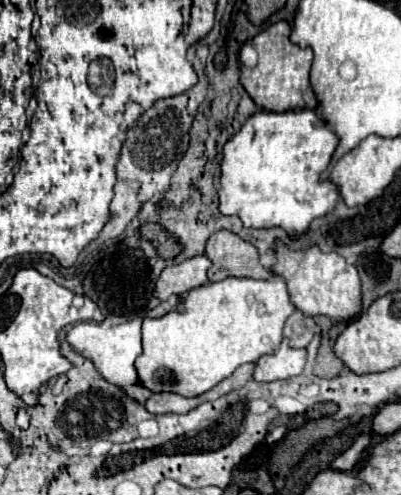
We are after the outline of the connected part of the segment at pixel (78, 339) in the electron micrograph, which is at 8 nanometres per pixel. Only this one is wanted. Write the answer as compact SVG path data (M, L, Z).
M133 317L127 323L121 325L113 325L107 327L103 323L95 323L95 321L83 321L77 323L69 333L67 333L67 341L73 345L73 349L77 349L83 357L91 359L97 367L97 371L113 385L123 387L123 391L137 399L139 403L145 403L147 397L151 397L151 391L143 389L143 385L139 385L139 375L135 371L135 359L141 355L141 323L143 317Z

